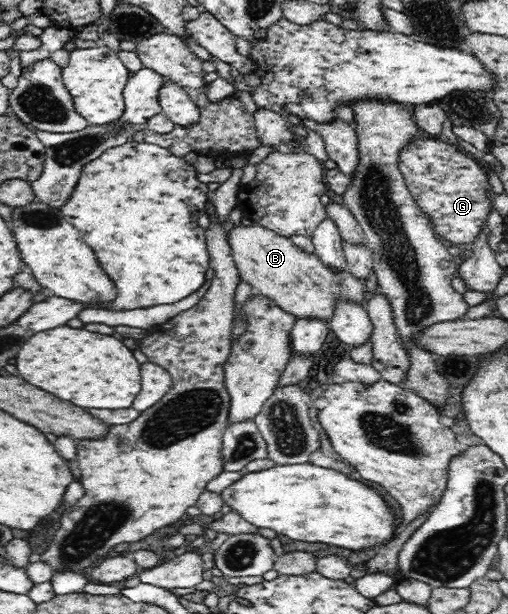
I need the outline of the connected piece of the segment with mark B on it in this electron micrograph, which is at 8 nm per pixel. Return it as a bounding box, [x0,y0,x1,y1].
[228,221,369,322]

